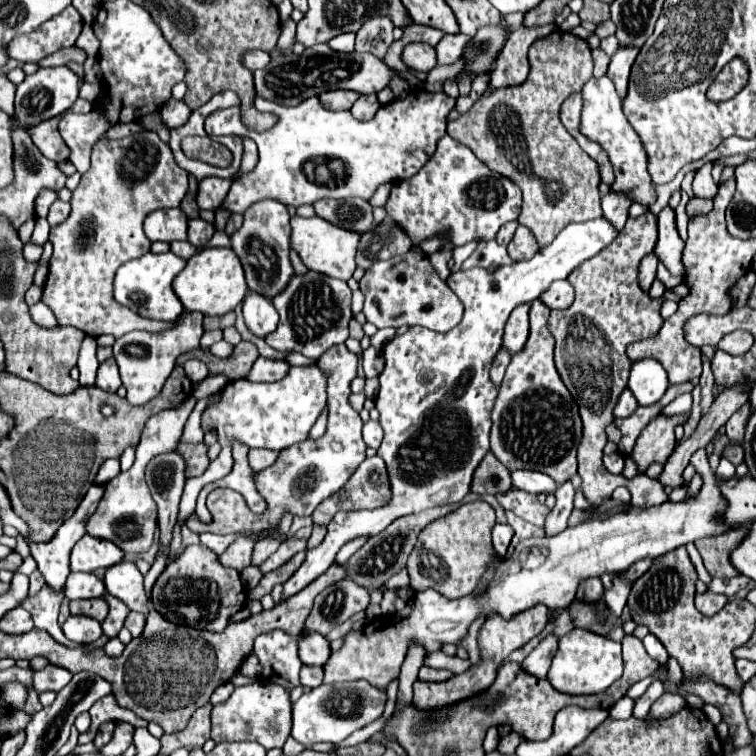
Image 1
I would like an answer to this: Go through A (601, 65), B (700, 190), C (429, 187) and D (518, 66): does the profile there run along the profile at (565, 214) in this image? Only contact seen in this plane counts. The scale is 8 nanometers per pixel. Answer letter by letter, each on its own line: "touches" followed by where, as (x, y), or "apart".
A: touches (593, 62)
B: apart
C: touches (481, 161)
D: touches (528, 65)

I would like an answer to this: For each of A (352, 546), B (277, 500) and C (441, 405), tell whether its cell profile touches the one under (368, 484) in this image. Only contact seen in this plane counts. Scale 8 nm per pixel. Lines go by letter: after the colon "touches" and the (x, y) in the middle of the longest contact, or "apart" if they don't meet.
A: apart
B: touches (340, 488)
C: touches (372, 508)

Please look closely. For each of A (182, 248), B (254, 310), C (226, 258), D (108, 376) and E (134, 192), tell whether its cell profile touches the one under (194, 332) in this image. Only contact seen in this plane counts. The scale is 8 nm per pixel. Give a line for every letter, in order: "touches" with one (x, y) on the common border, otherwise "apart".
A: apart
B: apart
C: touches (195, 311)
D: touches (118, 371)
E: touches (146, 330)

